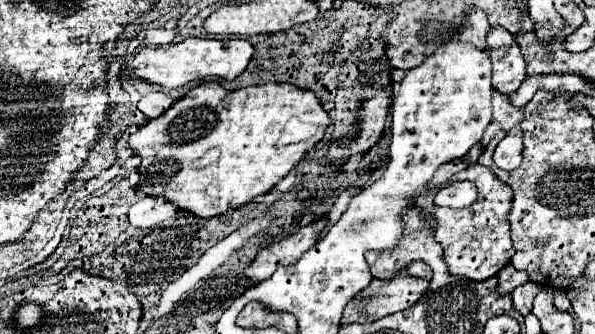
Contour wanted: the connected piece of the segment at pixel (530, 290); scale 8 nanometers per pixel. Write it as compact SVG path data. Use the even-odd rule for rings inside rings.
M527 281L525 285L517 287L511 295L513 295L513 303L515 303L515 309L523 315L531 313L531 303L535 299L535 295L541 291L541 285L539 283L533 283L533 281Z

